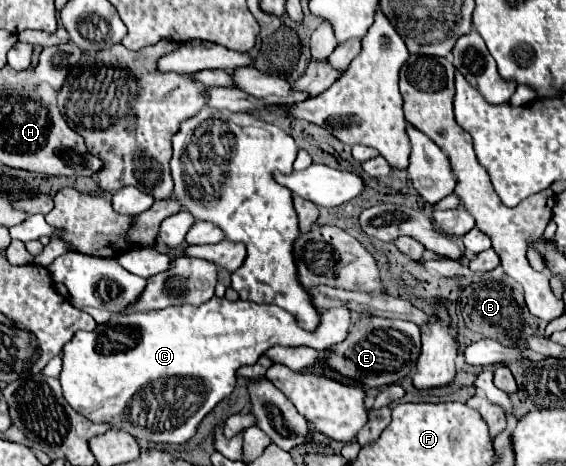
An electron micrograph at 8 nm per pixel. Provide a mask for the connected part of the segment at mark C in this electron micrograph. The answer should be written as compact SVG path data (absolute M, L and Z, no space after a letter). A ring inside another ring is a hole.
M212 298L202 306L168 306L166 310L152 310L146 314L118 314L110 322L98 326L92 332L80 330L70 344L64 346L64 368L60 374L64 398L68 404L90 418L92 422L112 422L114 428L126 430L146 442L182 444L190 440L202 422L202 418L236 386L236 372L240 366L258 362L258 358L272 346L310 346L324 350L332 344L340 344L348 336L350 310L348 306L318 310L320 324L314 332L298 326L290 312L278 306L256 304L248 300L230 302L226 298Z

